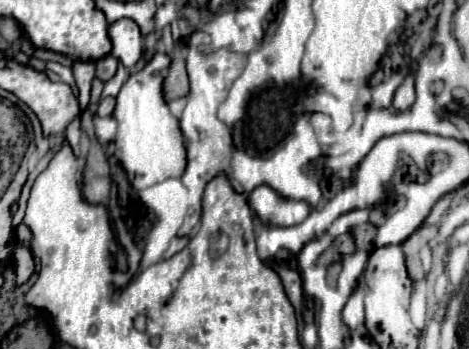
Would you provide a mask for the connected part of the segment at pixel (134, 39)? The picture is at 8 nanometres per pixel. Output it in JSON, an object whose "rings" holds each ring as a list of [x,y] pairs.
{"rings":[[[119,19],[109,27],[109,37],[113,43],[111,55],[117,57],[125,67],[133,67],[143,53],[143,37],[139,25],[133,19]]]}

